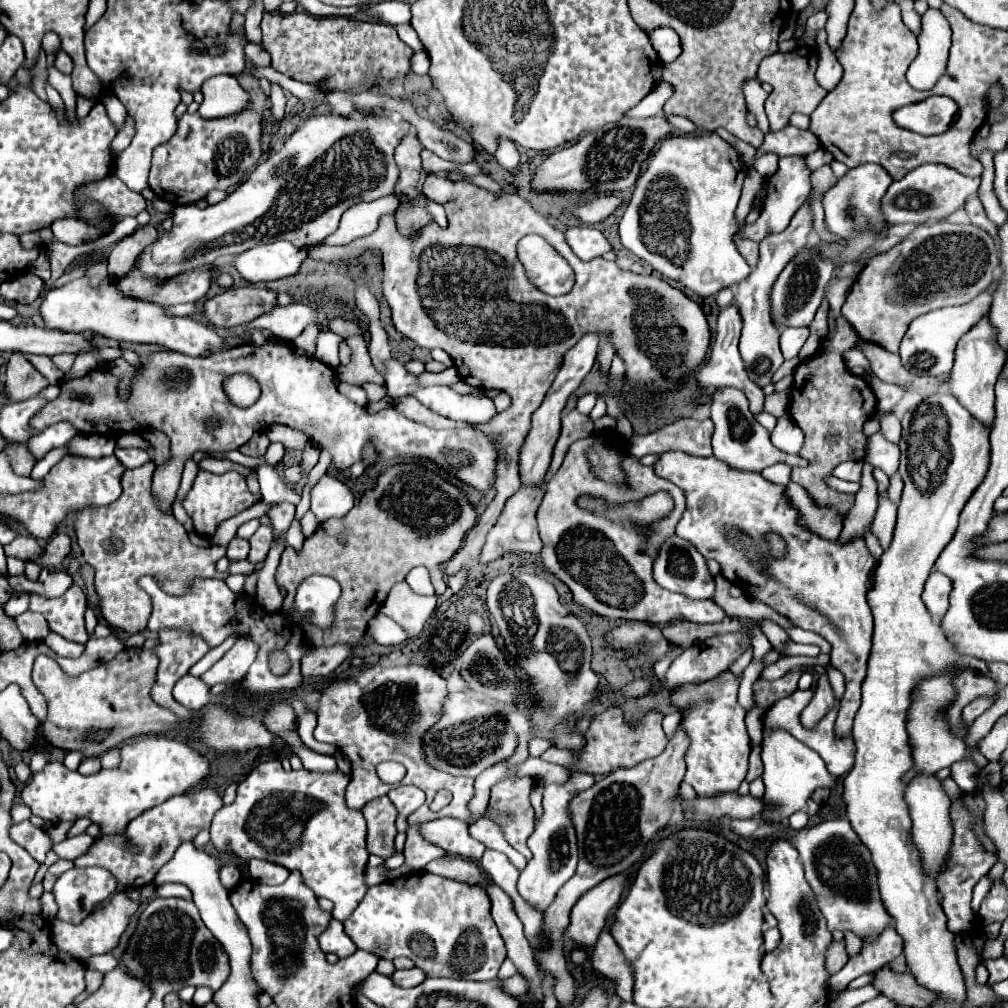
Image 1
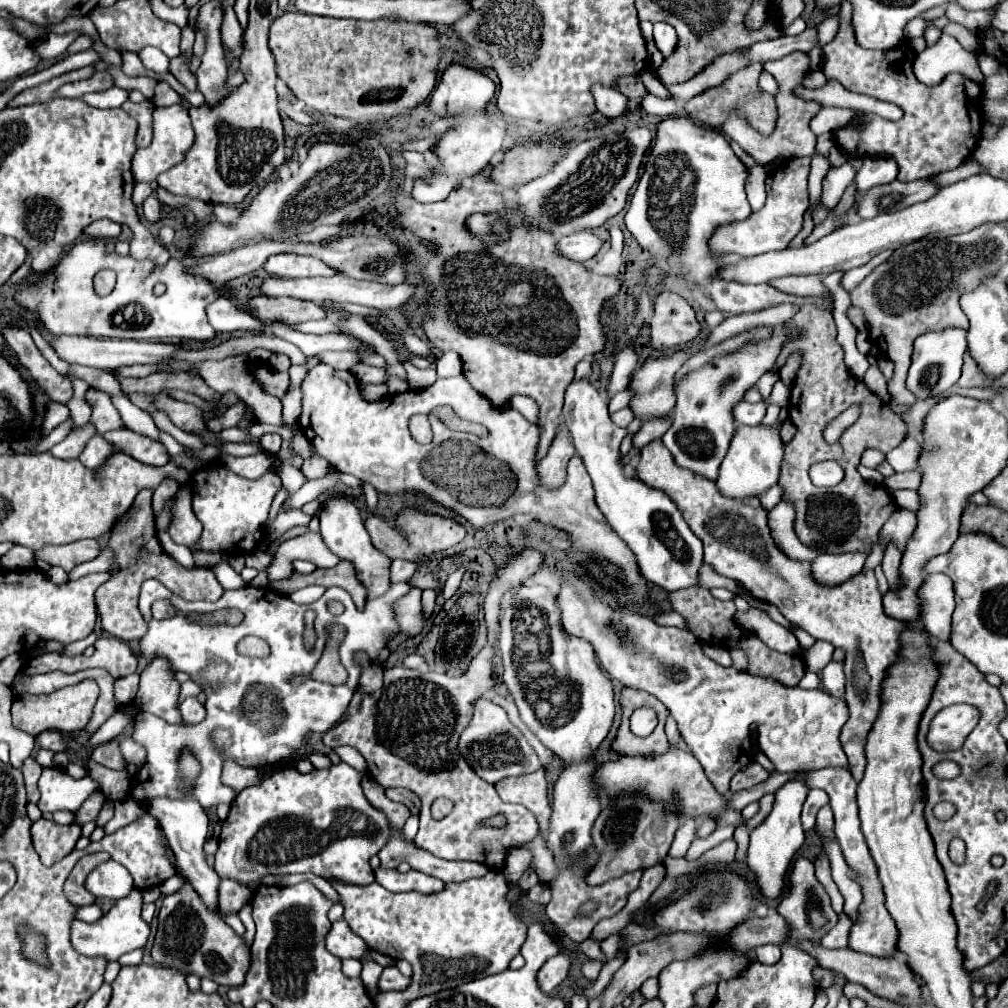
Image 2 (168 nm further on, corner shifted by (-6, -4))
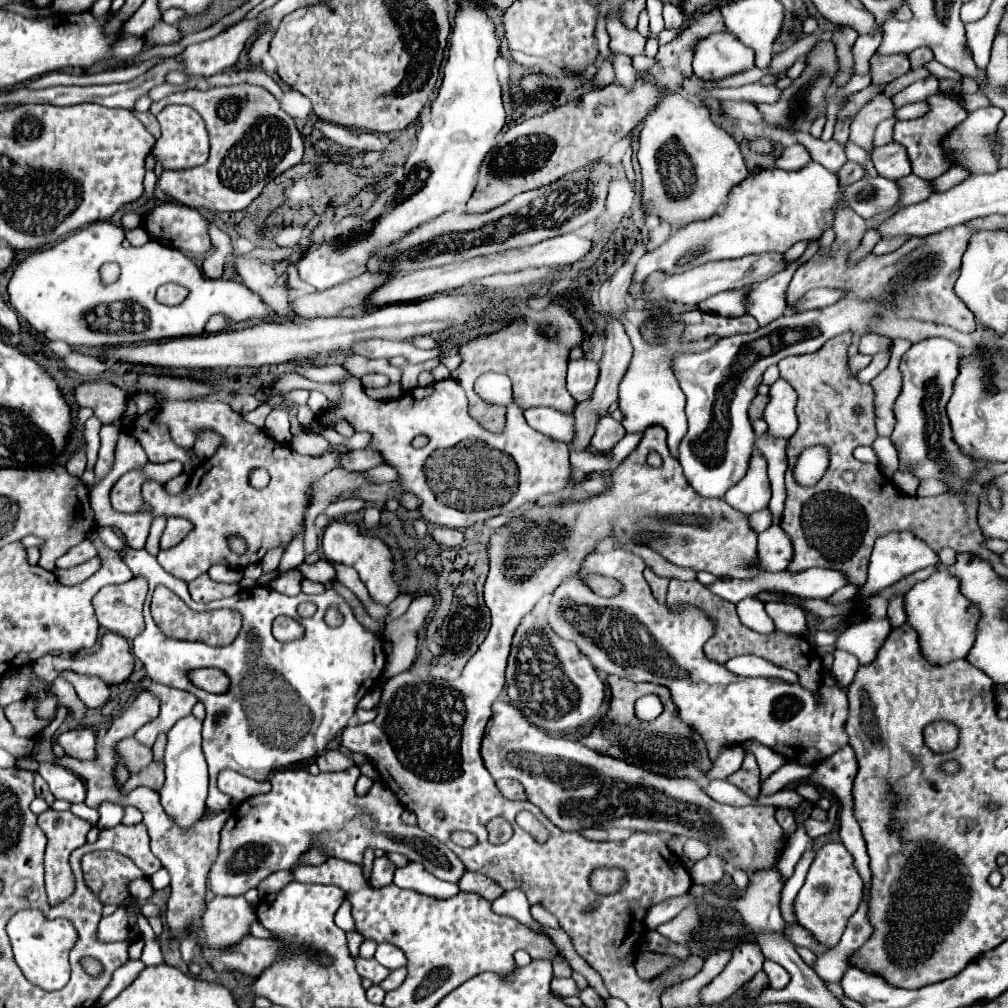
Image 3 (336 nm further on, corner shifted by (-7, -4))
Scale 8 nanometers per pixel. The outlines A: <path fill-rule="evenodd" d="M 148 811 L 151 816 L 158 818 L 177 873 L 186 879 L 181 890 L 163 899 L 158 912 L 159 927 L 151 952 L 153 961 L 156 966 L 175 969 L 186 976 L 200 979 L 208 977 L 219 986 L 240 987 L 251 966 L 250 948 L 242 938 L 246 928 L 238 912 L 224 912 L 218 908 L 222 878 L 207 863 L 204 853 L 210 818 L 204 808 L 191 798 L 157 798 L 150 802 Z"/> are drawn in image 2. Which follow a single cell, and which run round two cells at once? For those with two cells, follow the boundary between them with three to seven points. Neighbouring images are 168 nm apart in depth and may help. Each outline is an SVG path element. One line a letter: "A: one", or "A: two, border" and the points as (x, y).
A: two, border (186, 884), (191, 887), (210, 910), (241, 936)

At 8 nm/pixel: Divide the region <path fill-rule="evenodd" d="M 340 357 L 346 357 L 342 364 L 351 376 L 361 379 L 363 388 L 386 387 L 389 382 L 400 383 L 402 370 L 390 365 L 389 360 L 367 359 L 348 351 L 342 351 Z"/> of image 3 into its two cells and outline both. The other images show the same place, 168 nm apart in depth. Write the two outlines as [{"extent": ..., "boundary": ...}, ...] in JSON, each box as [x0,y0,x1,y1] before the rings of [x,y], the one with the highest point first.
[{"extent":[340,351,402,383],"boundary":[[[342,351],[340,357],[346,357],[346,361],[342,360],[342,364],[351,376],[361,379],[363,375],[370,373],[378,373],[389,378],[391,383],[400,383],[402,370],[398,367],[390,365],[389,360],[367,359],[348,351]]]},{"extent":[361,373,389,388],"boundary":[[[370,373],[361,377],[361,385],[363,386],[363,388],[381,388],[386,387],[388,384],[389,378],[378,373]]]}]

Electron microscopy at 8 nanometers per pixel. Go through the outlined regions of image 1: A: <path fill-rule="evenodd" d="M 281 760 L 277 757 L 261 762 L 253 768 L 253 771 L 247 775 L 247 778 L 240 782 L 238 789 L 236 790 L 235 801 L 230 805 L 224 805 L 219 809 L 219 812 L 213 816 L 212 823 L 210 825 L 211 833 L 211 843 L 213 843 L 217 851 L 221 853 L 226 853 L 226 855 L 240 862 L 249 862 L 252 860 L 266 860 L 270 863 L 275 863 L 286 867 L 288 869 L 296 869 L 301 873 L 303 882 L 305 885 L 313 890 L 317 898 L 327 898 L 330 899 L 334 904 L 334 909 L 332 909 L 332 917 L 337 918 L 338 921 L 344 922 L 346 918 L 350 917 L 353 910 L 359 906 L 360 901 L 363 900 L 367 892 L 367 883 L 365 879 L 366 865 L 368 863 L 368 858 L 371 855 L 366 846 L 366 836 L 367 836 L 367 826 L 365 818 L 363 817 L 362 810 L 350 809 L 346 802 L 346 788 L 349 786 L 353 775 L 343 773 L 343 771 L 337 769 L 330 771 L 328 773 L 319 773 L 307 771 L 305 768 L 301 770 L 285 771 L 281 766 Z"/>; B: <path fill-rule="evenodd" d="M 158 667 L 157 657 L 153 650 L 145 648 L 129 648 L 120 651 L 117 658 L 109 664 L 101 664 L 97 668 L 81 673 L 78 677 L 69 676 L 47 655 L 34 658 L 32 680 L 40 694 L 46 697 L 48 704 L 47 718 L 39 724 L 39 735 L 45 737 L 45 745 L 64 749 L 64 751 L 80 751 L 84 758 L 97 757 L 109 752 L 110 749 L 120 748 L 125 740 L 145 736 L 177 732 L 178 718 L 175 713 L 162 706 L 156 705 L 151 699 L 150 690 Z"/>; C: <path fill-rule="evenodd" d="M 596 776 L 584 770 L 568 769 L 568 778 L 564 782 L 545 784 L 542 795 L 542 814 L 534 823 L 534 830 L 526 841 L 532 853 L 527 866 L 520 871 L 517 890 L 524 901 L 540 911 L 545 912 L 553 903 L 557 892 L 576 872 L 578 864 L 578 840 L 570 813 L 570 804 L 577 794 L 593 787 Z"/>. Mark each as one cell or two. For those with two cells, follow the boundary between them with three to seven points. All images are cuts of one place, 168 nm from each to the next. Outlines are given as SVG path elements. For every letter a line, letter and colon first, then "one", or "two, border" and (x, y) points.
A: one
B: one
C: one

